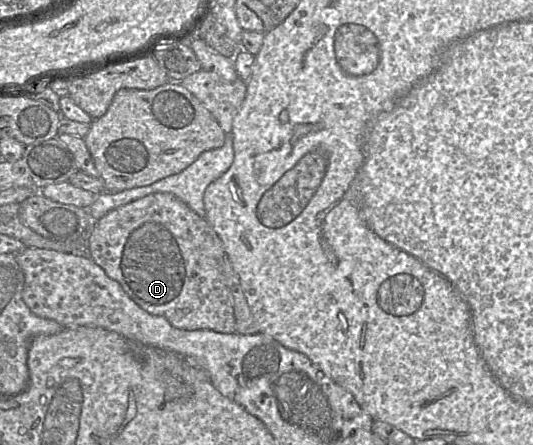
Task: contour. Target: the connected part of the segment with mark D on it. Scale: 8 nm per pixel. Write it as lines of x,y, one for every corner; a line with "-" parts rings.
167,192
149,194
143,198
130,202
111,210
99,220
95,221
88,229
89,257
101,266
106,274
117,281
128,296
144,310
151,314
165,317
172,325
182,329
209,329
222,333
235,333
236,321
234,315
233,296
222,272
226,258
223,243
206,218
199,216
185,202
175,195

